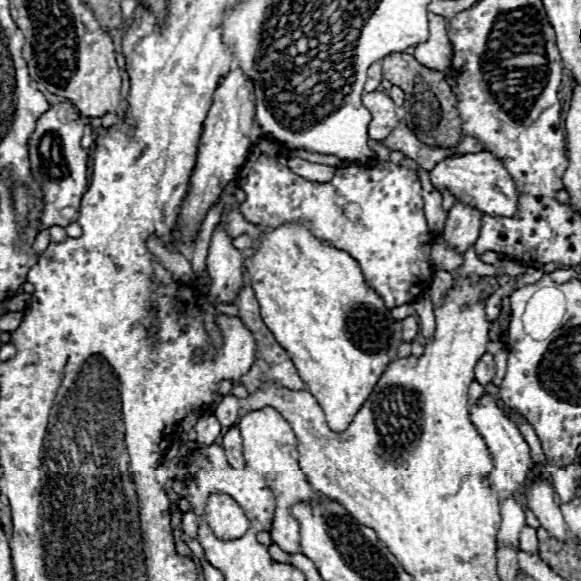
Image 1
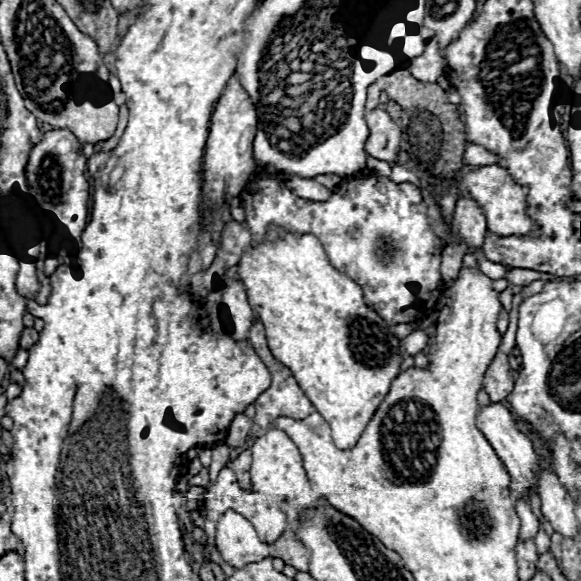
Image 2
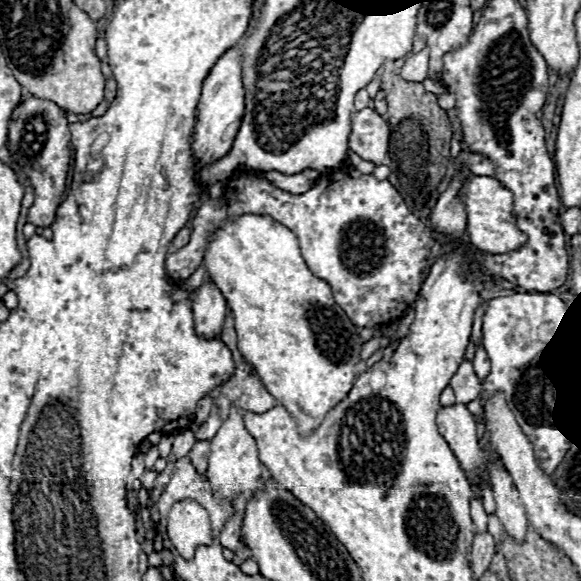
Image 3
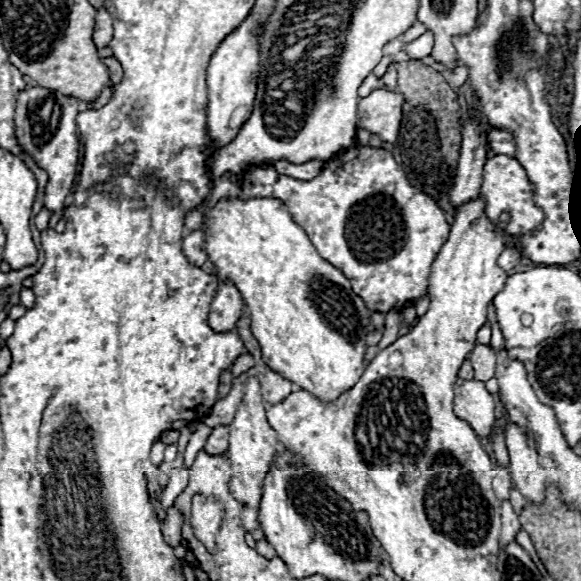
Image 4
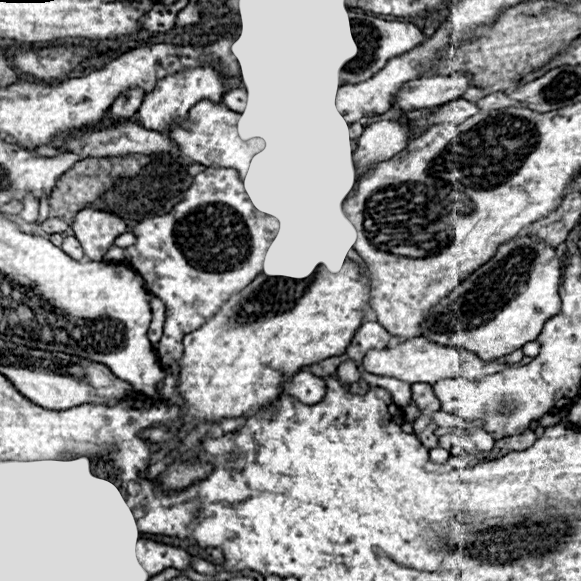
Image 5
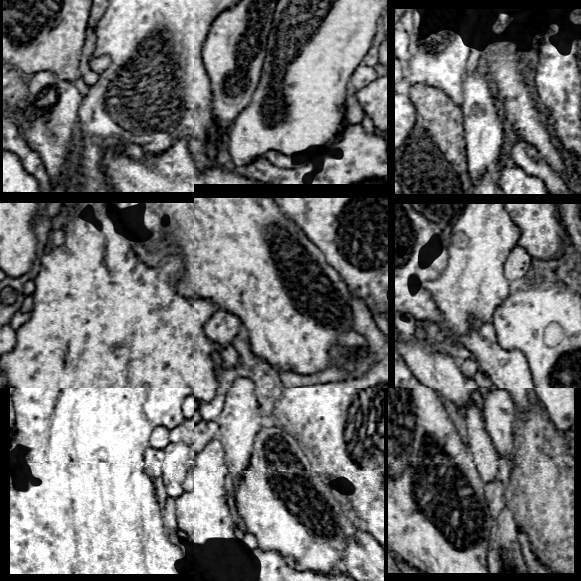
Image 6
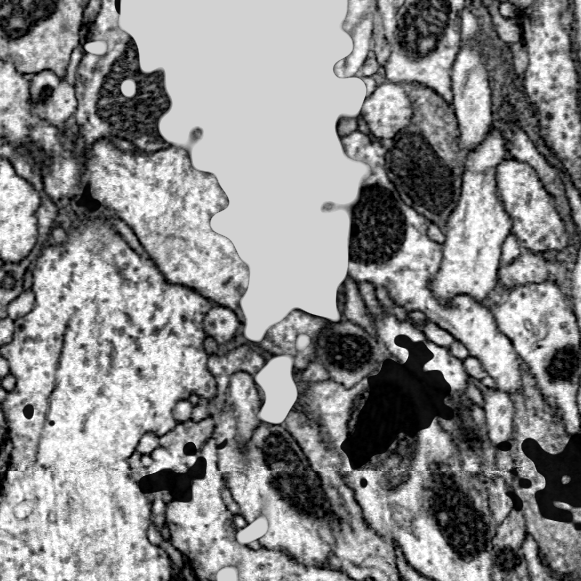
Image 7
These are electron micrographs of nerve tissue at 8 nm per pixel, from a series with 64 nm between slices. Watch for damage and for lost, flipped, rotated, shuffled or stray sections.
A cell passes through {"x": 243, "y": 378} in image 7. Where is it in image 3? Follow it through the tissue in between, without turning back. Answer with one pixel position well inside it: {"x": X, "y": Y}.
{"x": 234, "y": 472}

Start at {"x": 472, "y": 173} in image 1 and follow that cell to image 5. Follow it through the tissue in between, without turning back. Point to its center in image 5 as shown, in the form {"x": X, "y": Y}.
{"x": 174, "y": 95}

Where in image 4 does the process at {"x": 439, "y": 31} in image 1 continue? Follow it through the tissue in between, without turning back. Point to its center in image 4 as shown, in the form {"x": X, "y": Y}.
{"x": 422, "y": 47}

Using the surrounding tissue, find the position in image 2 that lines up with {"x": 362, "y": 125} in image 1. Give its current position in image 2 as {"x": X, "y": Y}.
{"x": 364, "y": 144}

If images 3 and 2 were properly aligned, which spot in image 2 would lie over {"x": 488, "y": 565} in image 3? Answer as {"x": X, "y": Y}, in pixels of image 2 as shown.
{"x": 534, "y": 555}

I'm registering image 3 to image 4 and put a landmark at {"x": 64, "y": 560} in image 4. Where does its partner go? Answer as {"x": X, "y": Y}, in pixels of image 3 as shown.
{"x": 37, "y": 566}

